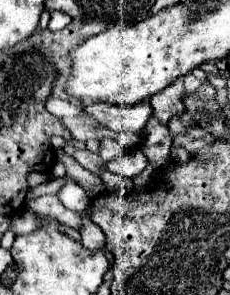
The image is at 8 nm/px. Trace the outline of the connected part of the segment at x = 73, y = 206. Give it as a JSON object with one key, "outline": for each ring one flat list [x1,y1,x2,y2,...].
{"outline":[[68,180,68,182,60,188,58,198,60,198,60,202,62,202,68,210,74,210,74,212,82,212,82,210,86,208,86,204,88,204,88,196,86,196,84,190,82,190,78,184,74,184,72,180]]}

